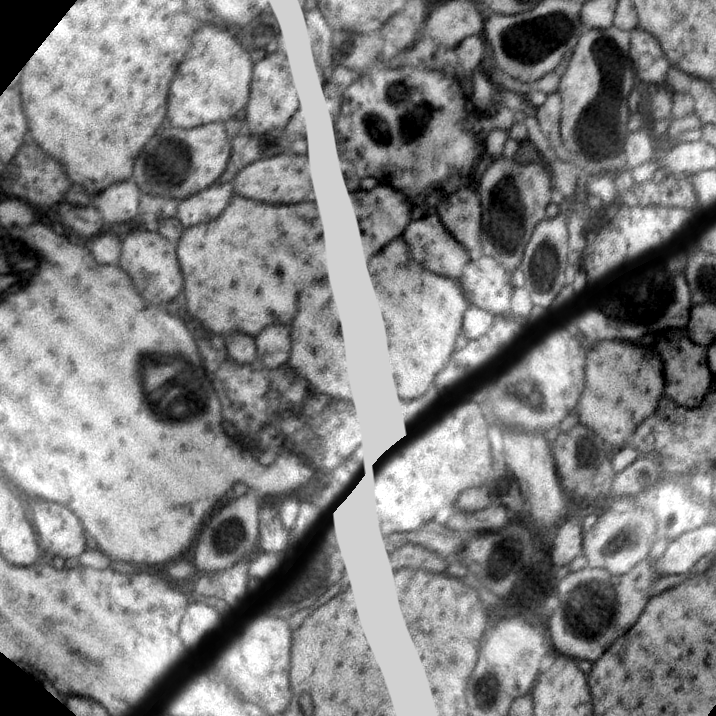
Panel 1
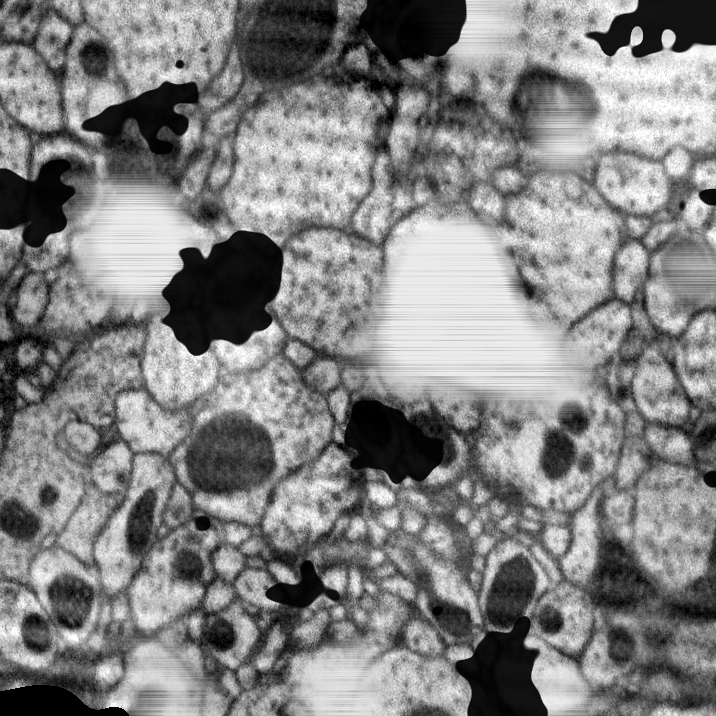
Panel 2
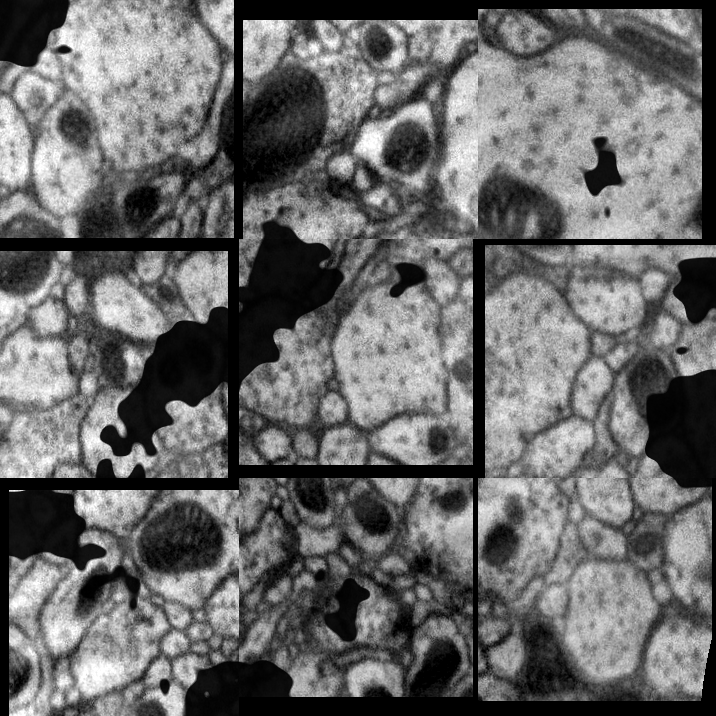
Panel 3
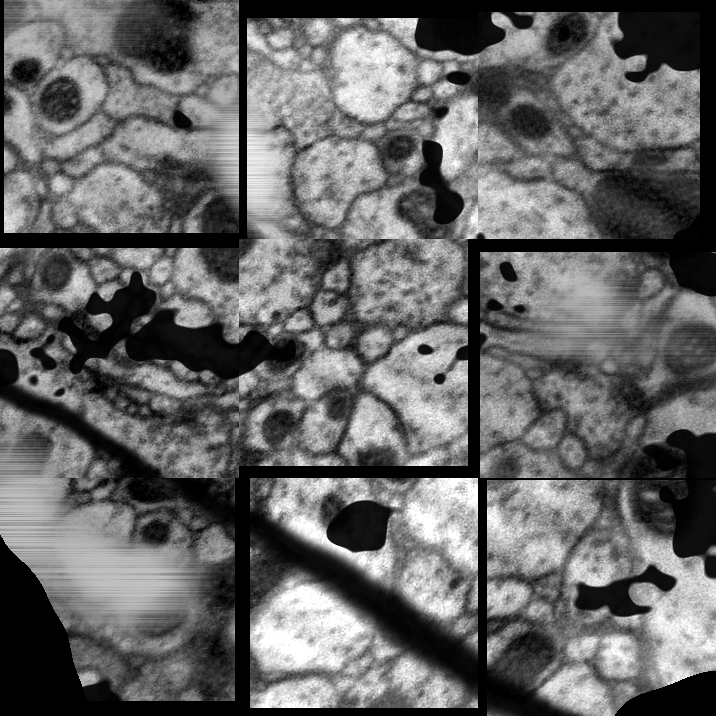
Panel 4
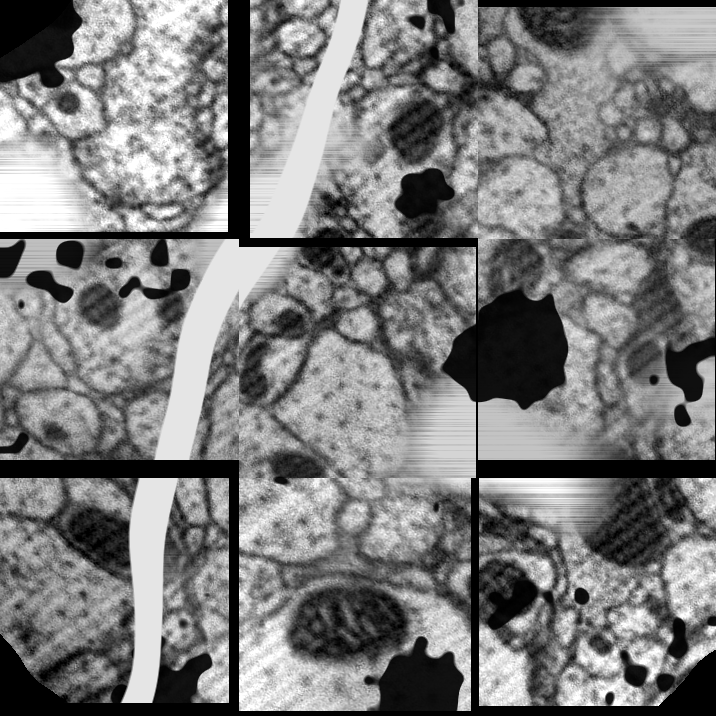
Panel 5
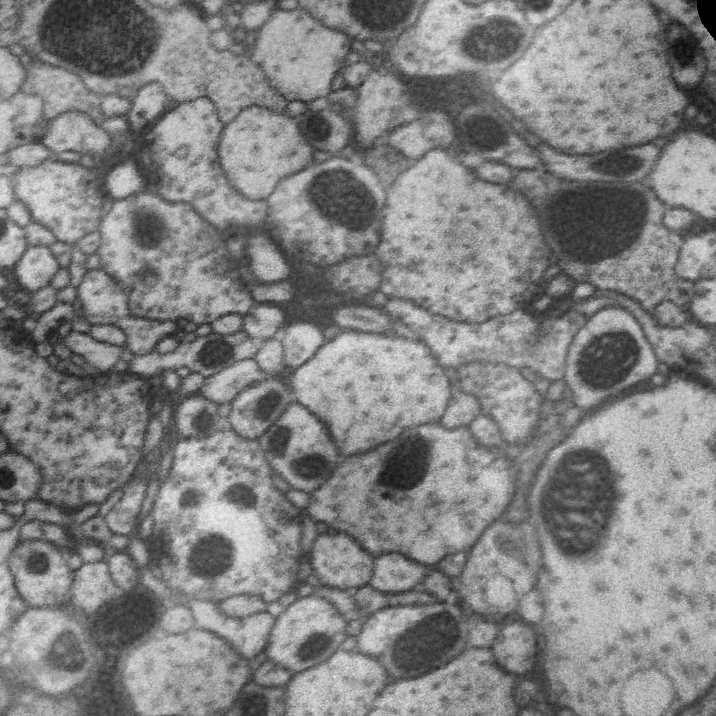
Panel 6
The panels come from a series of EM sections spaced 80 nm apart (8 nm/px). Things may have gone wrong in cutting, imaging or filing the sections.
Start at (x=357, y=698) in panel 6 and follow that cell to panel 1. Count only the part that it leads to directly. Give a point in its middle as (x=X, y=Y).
(x=212, y=82)

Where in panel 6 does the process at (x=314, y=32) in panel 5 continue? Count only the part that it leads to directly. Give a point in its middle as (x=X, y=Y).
(x=34, y=271)

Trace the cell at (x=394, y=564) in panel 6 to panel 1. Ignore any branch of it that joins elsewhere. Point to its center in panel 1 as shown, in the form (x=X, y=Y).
(x=206, y=202)

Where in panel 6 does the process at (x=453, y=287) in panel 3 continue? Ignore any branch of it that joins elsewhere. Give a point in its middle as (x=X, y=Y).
(x=463, y=409)

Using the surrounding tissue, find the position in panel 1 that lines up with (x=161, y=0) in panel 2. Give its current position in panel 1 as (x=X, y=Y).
(x=357, y=681)

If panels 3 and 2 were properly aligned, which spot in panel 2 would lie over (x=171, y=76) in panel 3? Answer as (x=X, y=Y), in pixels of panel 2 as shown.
(x=190, y=5)

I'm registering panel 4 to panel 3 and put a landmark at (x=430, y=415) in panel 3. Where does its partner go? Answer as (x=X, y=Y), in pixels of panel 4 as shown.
(x=398, y=445)

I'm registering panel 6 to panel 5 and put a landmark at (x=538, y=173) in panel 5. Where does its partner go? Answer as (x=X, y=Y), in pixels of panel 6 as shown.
(x=239, y=125)

